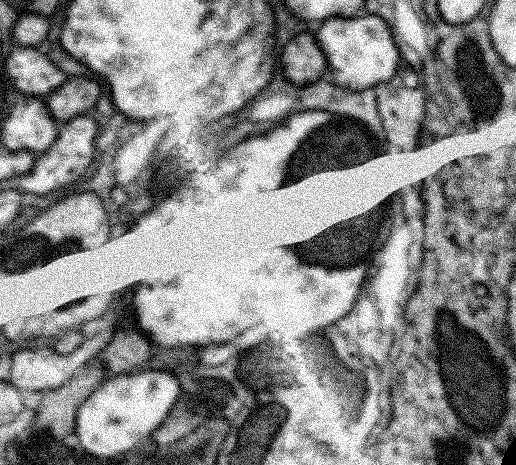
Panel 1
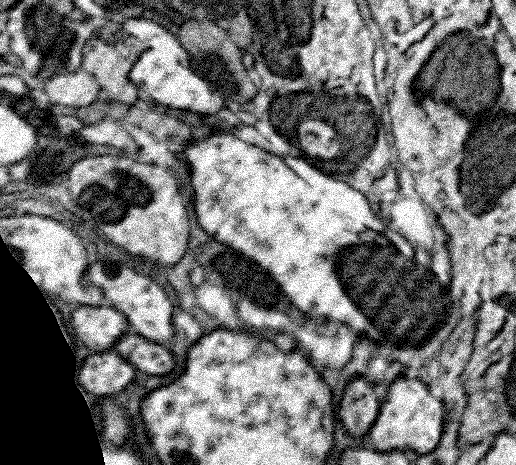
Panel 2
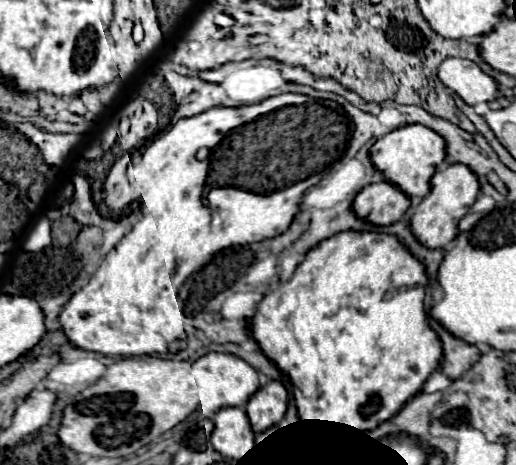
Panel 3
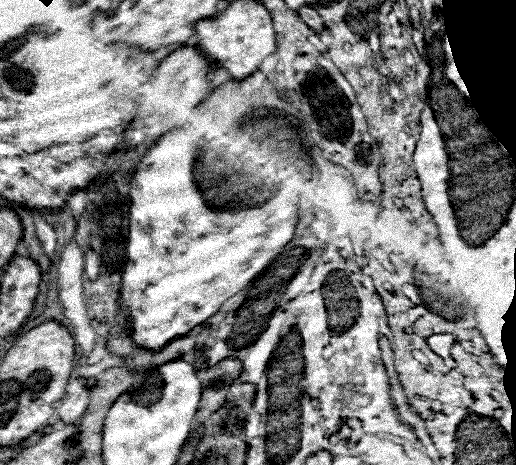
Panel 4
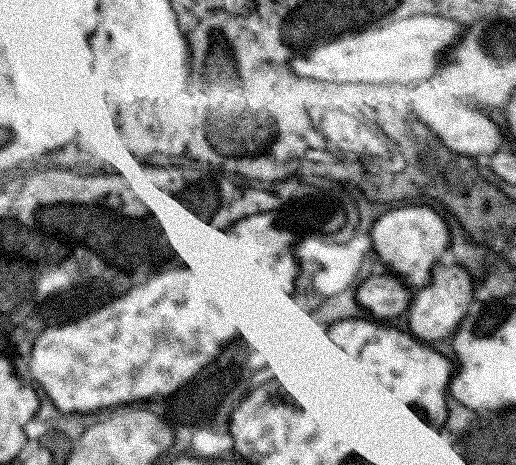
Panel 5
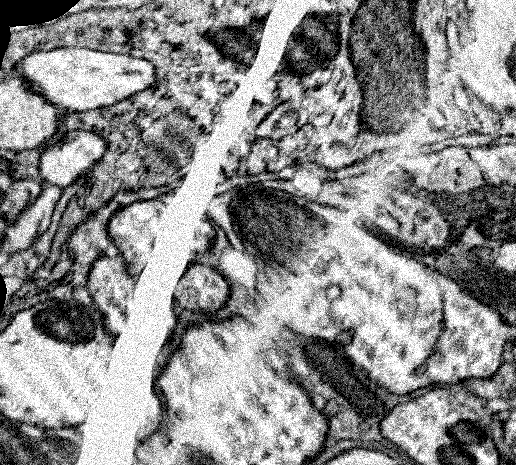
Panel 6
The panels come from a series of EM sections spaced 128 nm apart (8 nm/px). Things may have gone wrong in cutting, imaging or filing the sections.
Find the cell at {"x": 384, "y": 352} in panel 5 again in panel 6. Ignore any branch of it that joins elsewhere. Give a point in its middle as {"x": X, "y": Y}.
{"x": 227, "y": 435}

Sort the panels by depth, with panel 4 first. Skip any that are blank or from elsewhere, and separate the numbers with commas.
4, 1, 2, 3, 6, 5

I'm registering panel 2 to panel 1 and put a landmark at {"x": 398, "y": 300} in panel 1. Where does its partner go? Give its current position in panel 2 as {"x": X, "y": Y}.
{"x": 428, "y": 205}

